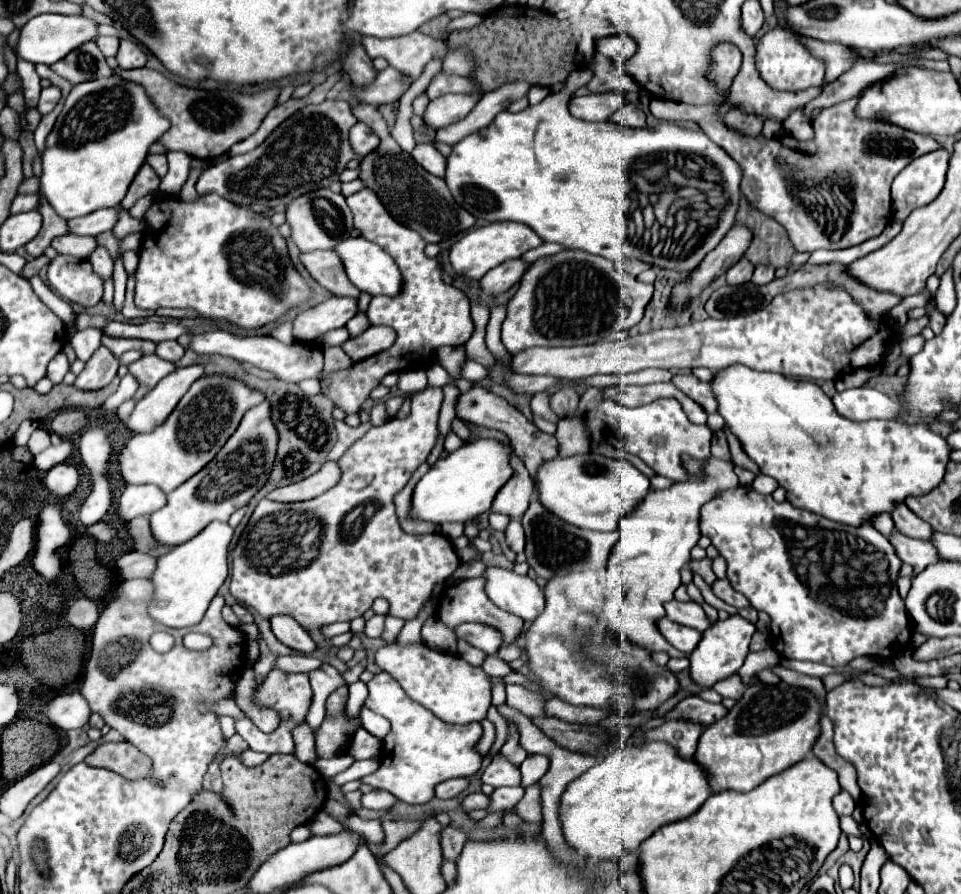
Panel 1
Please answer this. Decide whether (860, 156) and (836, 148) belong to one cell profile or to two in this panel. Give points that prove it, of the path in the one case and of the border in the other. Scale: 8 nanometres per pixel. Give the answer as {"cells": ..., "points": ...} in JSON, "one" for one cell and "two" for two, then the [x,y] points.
{"cells":"one","points":[[851,156]]}

